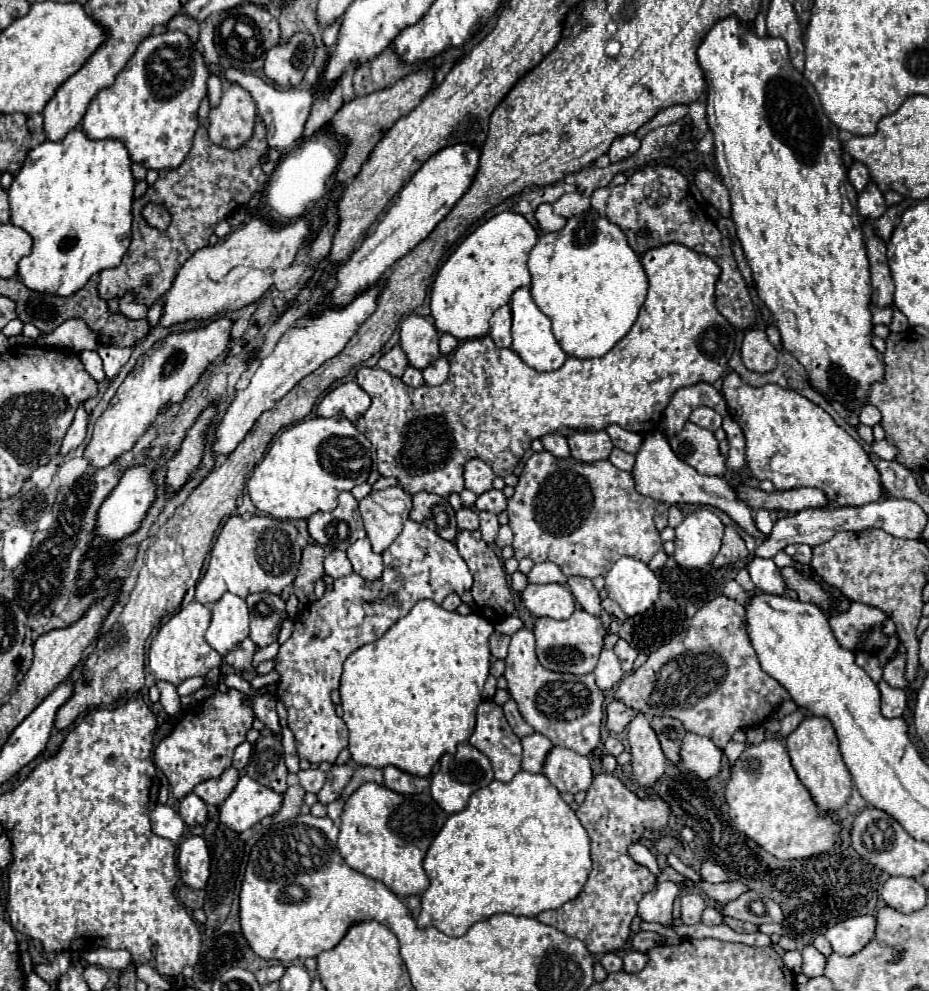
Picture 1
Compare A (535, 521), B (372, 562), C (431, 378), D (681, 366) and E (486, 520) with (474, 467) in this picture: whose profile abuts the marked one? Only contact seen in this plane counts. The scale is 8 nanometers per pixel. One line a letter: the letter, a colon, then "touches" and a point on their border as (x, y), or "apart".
A: apart
B: apart
C: apart
D: touches (483, 462)
E: apart

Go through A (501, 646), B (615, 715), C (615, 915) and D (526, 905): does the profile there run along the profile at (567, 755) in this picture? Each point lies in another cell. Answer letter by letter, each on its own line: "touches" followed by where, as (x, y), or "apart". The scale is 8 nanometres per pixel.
A: apart
B: apart
C: touches (590, 784)
D: touches (550, 782)

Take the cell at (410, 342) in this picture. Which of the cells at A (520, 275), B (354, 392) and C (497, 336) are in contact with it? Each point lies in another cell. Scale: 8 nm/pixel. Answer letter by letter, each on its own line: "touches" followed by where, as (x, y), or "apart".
A: touches (434, 326)
B: apart
C: apart

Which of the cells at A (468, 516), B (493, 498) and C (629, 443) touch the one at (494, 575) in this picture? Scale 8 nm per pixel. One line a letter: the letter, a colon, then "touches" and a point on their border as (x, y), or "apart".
A: touches (468, 530)
B: apart
C: apart

